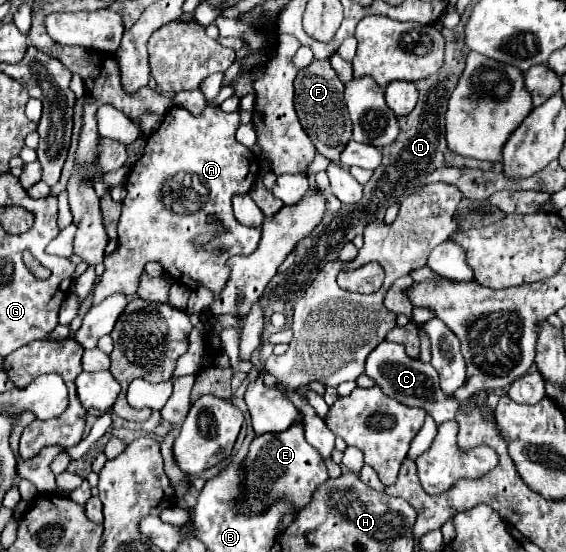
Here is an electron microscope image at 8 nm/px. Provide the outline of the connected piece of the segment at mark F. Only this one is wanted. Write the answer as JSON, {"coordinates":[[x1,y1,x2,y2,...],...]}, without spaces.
{"coordinates":[[313,61,307,69,301,69,295,77,295,111,311,141,317,147,317,153,339,163,343,145,351,139,351,119,343,101,343,83,337,79,329,61]]}

